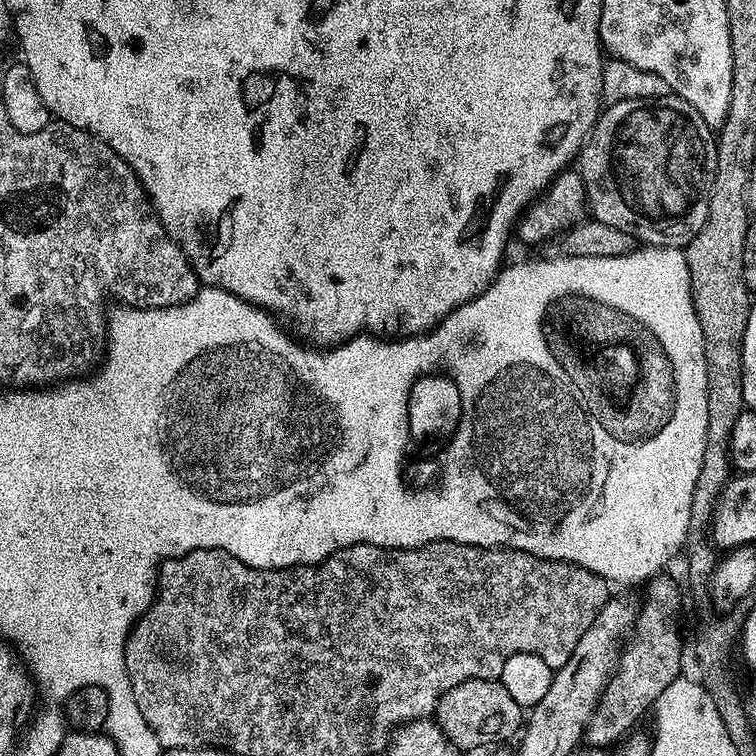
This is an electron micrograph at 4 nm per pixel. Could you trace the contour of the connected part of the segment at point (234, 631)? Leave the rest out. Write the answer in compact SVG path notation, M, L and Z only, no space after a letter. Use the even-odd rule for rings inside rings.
M439 538L433 539L430 544L423 544L420 548L383 548L377 544L352 544L349 548L340 548L333 552L318 564L298 564L294 568L252 568L246 562L234 558L231 552L224 551L223 547L196 548L193 552L176 557L175 560L163 561L158 577L158 588L156 599L149 605L147 612L137 620L131 636L124 643L124 657L128 677L134 690L134 702L138 702L138 710L142 718L146 718L150 730L154 732L161 749L164 750L192 748L192 740L200 740L200 736L196 736L196 684L200 684L200 680L196 680L196 668L204 668L204 660L212 660L212 652L220 652L224 644L240 644L244 636L260 636L260 640L264 640L264 636L268 636L268 640L272 640L272 636L276 636L276 640L312 640L312 636L320 636L324 644L332 640L332 652L344 652L344 660L374 660L374 670L382 672L378 674L378 678L384 682L382 686L386 688L386 696L392 700L390 710L394 712L394 716L398 716L401 723L407 723L410 720L425 719L433 715L440 697L464 681L499 679L506 658L511 657L508 652L512 655L518 654L516 648L540 648L544 656L548 656L548 652L573 654L578 640L586 630L590 629L590 624L595 620L592 612L598 614L610 597L609 581L568 562L557 568L556 560L553 564L534 563L534 556L529 552L518 552L502 547L476 548L473 544L459 544L453 540ZM472 596L480 596L480 612L472 612ZM520 600L528 604L528 612L520 612L520 608L508 608L508 604L520 604ZM504 616L528 616L528 620L504 620Z

